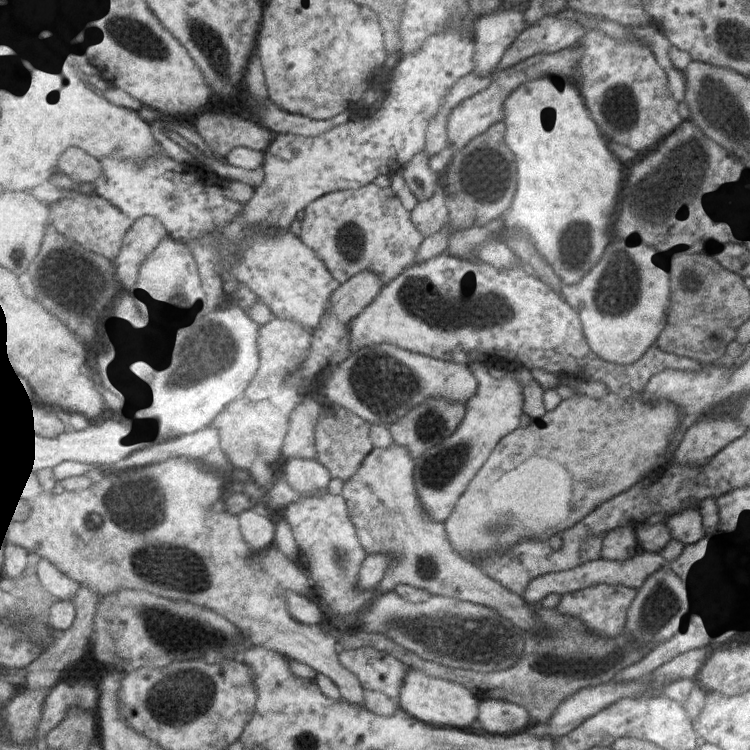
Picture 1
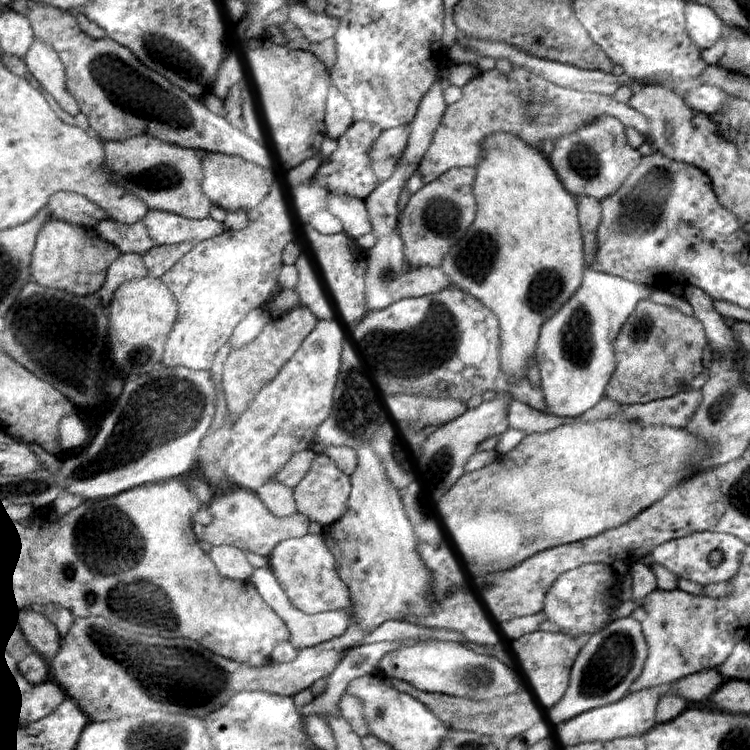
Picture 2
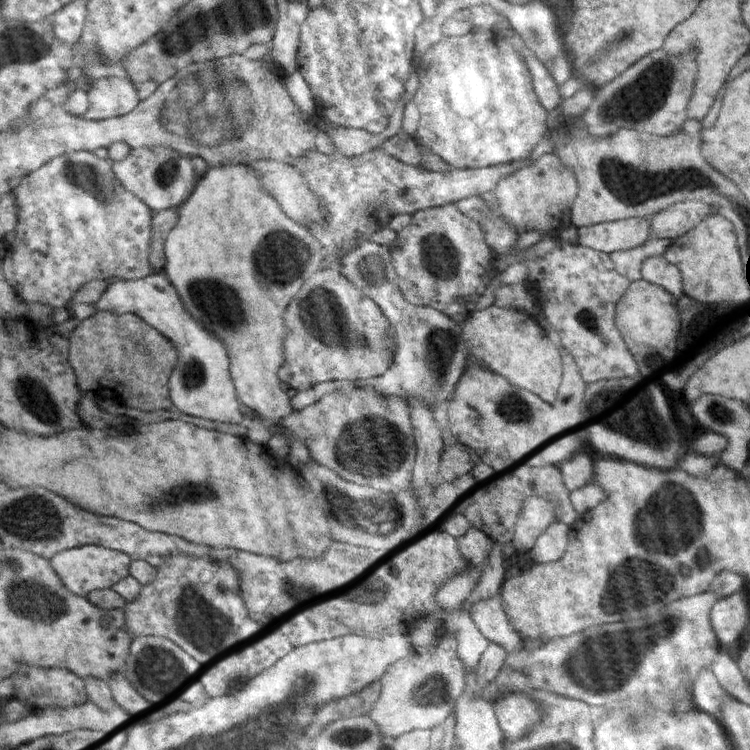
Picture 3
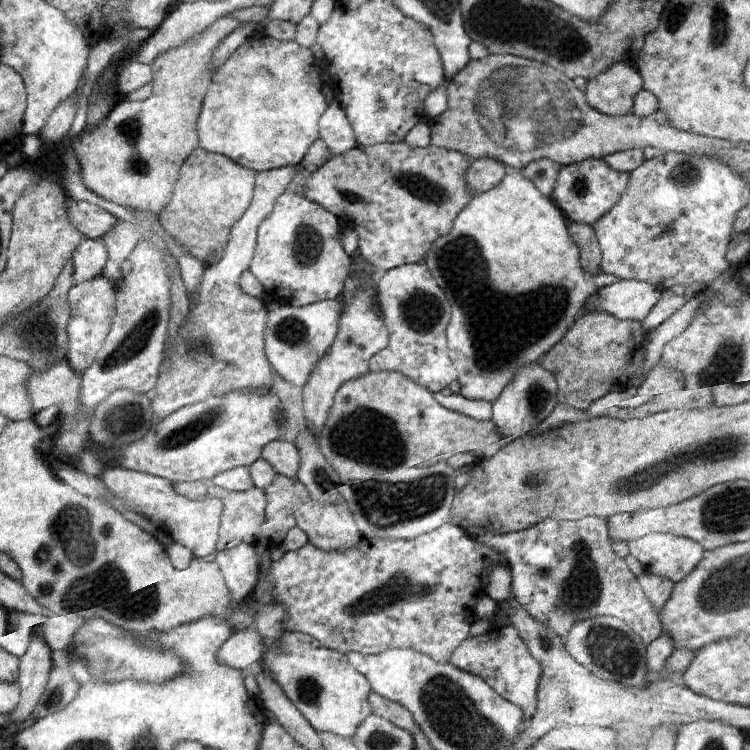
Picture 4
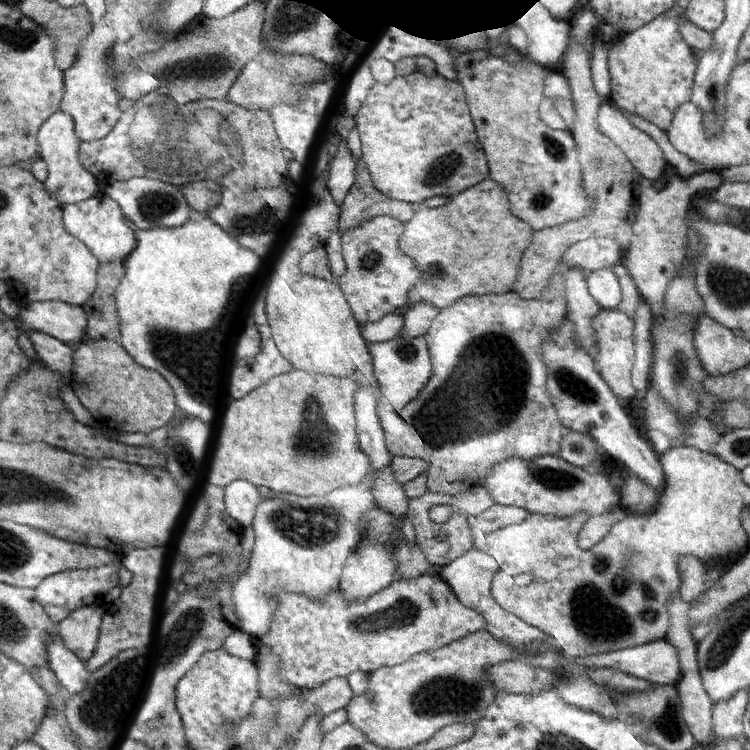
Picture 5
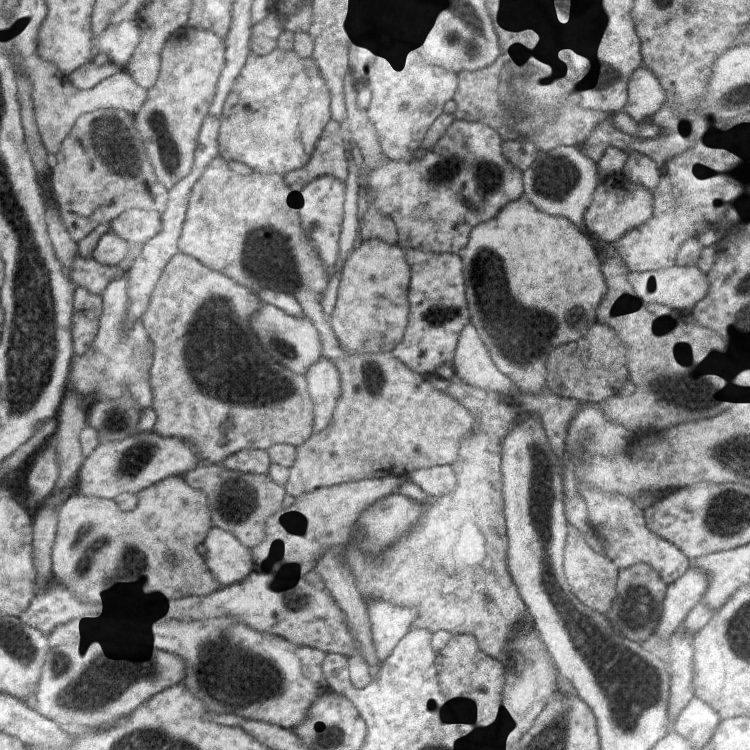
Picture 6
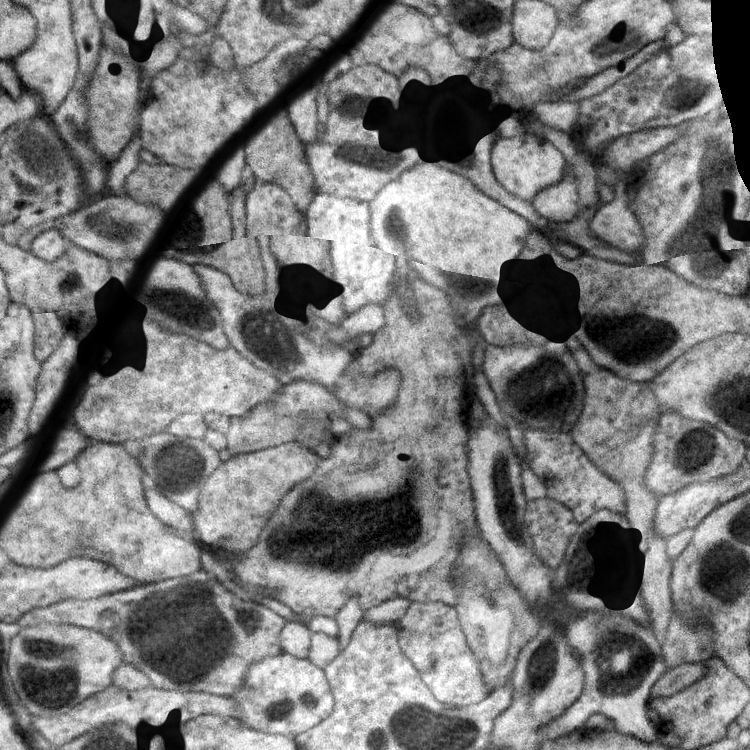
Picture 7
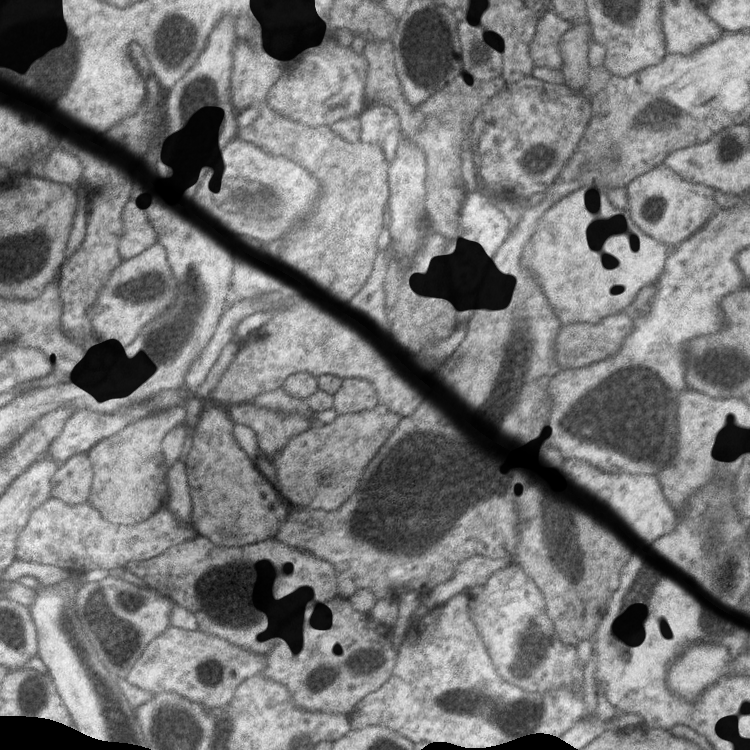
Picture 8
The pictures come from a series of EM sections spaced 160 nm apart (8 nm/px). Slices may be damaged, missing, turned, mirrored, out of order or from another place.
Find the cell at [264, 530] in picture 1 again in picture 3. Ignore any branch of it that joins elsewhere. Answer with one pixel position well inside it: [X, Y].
[548, 546]

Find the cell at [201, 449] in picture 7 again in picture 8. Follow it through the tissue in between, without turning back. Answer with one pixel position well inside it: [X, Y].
[275, 431]

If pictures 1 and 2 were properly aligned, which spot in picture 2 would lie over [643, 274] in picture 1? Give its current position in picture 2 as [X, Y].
[606, 313]

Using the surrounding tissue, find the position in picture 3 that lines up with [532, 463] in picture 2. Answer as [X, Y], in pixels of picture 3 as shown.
[234, 464]

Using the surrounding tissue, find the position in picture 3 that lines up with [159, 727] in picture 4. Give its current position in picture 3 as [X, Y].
[600, 726]

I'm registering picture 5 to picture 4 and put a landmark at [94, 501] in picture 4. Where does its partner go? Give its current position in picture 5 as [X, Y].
[610, 531]

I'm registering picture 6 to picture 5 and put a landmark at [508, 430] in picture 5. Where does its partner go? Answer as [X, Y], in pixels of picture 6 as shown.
[204, 395]

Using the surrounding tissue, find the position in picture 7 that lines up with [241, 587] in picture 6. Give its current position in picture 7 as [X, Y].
[196, 558]

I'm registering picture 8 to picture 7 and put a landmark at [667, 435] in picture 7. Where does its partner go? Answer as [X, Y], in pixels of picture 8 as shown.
[742, 468]

